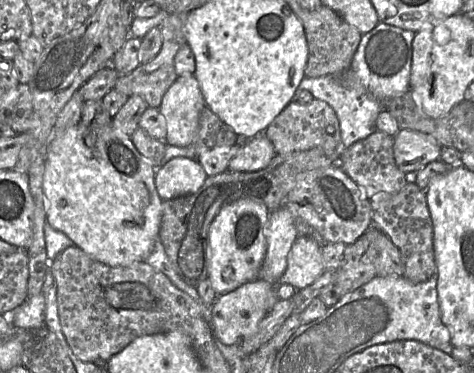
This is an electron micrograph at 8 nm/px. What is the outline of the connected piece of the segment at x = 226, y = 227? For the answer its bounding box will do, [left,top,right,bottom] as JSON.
[208,199,270,296]

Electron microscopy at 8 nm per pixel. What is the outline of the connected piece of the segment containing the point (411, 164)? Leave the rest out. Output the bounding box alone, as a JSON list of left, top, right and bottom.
[393,129,442,173]

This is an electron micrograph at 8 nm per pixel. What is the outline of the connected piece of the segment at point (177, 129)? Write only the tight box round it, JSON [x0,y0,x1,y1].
[158,76,205,147]

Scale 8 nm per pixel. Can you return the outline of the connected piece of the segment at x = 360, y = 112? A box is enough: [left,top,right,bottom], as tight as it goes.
[292,22,415,148]

